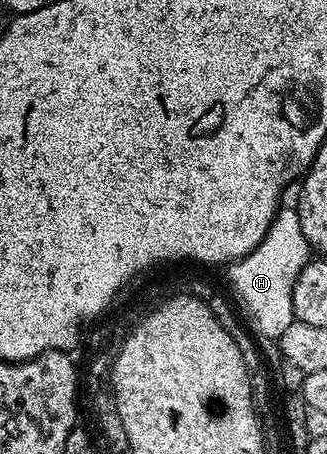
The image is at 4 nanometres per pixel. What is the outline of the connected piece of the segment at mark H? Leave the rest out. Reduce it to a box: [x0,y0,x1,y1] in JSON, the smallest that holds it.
[228,206,311,340]

